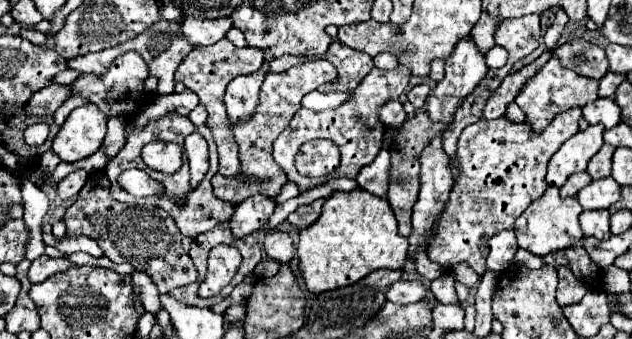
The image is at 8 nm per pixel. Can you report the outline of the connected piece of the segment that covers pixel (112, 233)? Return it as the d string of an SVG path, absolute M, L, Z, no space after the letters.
M102 171L88 175L76 201L66 209L64 221L68 235L92 237L110 261L130 263L134 269L150 275L160 293L198 281L198 271L190 255L182 249L182 233L178 233L174 219L164 209L126 205L110 197L110 181Z

